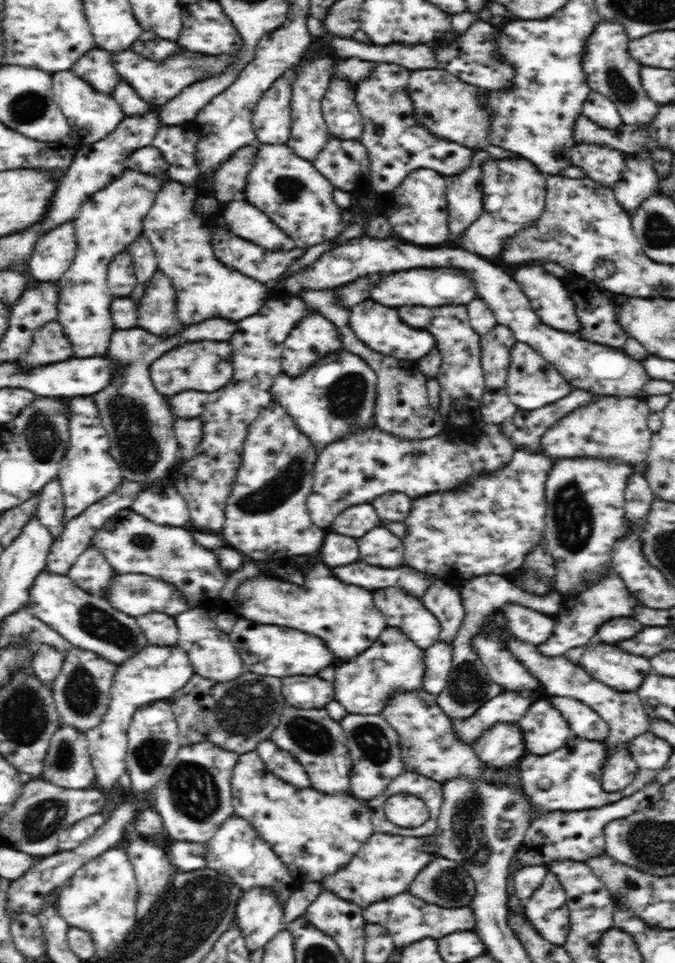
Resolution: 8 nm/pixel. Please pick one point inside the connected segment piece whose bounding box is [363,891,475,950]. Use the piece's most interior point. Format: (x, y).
(408, 919)

